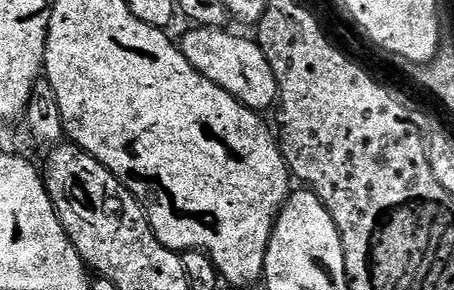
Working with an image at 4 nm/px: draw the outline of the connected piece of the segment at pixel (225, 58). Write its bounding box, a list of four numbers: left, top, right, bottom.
[178,27,280,110]

